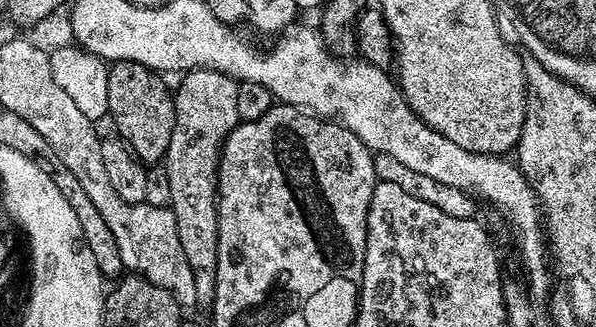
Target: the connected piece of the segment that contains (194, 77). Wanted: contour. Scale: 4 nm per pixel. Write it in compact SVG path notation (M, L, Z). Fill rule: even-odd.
M199 67L197 71L187 72L181 79L184 80L174 87L174 133L170 133L170 145L164 154L162 166L166 169L166 177L170 181L170 206L174 221L178 225L178 241L182 241L182 253L186 253L186 261L190 261L190 273L194 273L196 307L208 309L214 301L216 288L216 175L220 171L220 150L224 147L226 137L242 122L238 113L240 83L229 75L213 71L210 67Z

